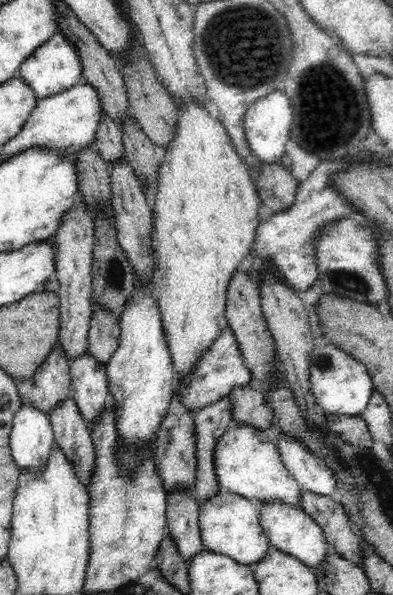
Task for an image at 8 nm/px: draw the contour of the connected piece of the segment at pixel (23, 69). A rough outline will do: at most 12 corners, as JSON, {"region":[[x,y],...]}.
{"region":[[61,32],[17,76],[38,100],[83,81],[77,49]]}

